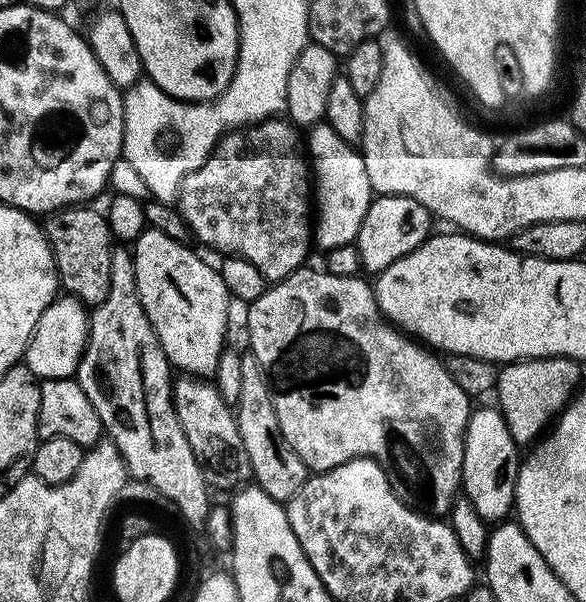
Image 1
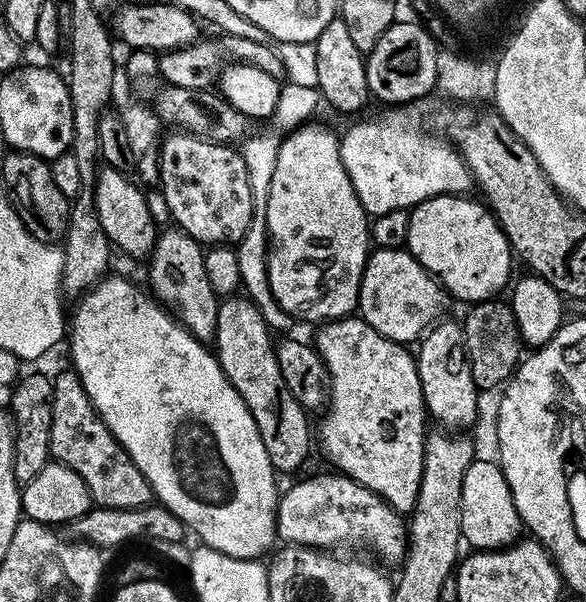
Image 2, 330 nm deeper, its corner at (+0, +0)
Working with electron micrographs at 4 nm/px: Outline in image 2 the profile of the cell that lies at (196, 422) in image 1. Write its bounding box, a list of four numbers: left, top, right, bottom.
[147,231,220,346]

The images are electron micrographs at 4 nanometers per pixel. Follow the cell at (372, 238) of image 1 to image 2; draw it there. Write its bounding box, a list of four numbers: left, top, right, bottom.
[406,195,514,305]

